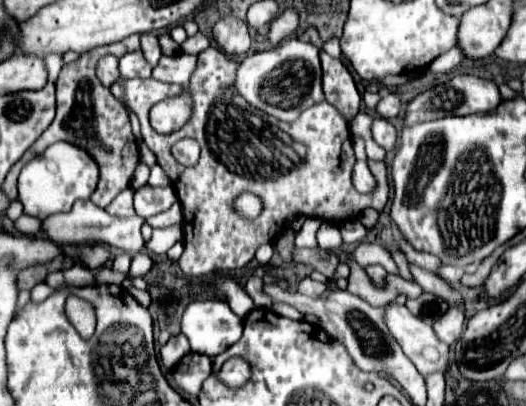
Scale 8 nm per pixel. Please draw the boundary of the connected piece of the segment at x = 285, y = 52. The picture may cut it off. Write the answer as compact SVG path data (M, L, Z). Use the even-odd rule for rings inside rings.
M298 38L284 40L280 46L256 54L248 54L236 70L236 82L234 88L244 100L278 118L284 122L294 122L300 112L314 106L316 102L324 100L322 94L322 70L320 70L320 50L308 42L302 42Z

